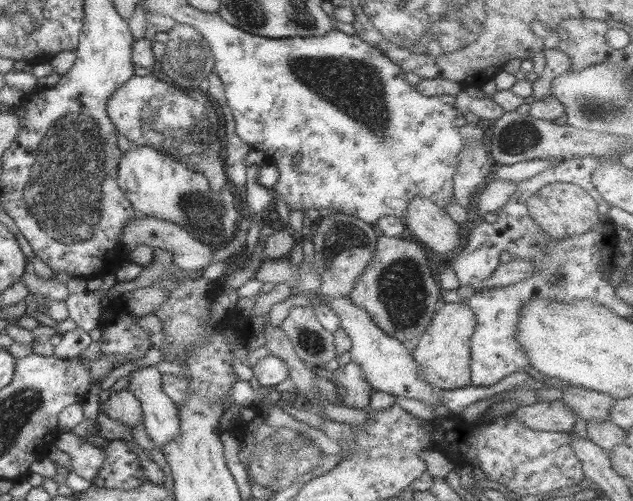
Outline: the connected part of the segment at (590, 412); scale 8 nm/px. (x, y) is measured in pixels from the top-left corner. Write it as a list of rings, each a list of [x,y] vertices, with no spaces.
[[[574,385],[563,386],[561,403],[569,405],[575,414],[585,420],[609,420],[615,399],[609,395]]]

